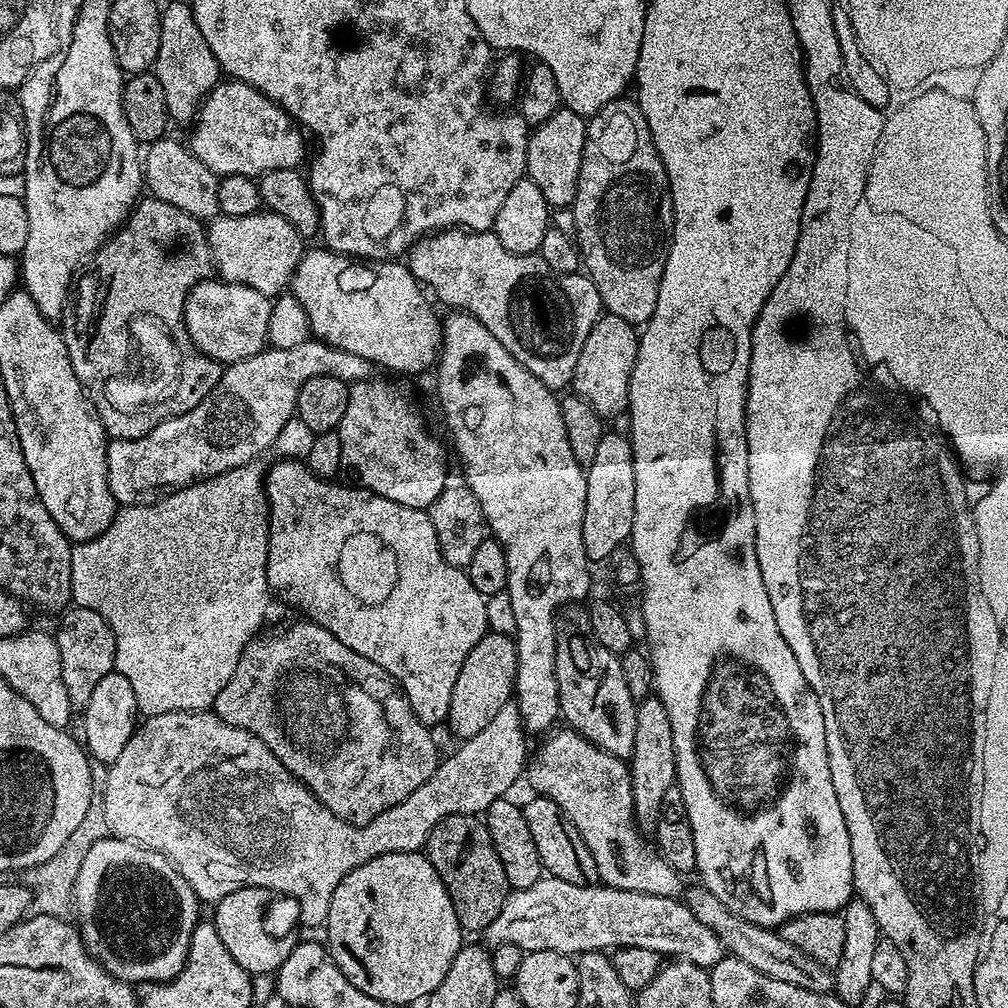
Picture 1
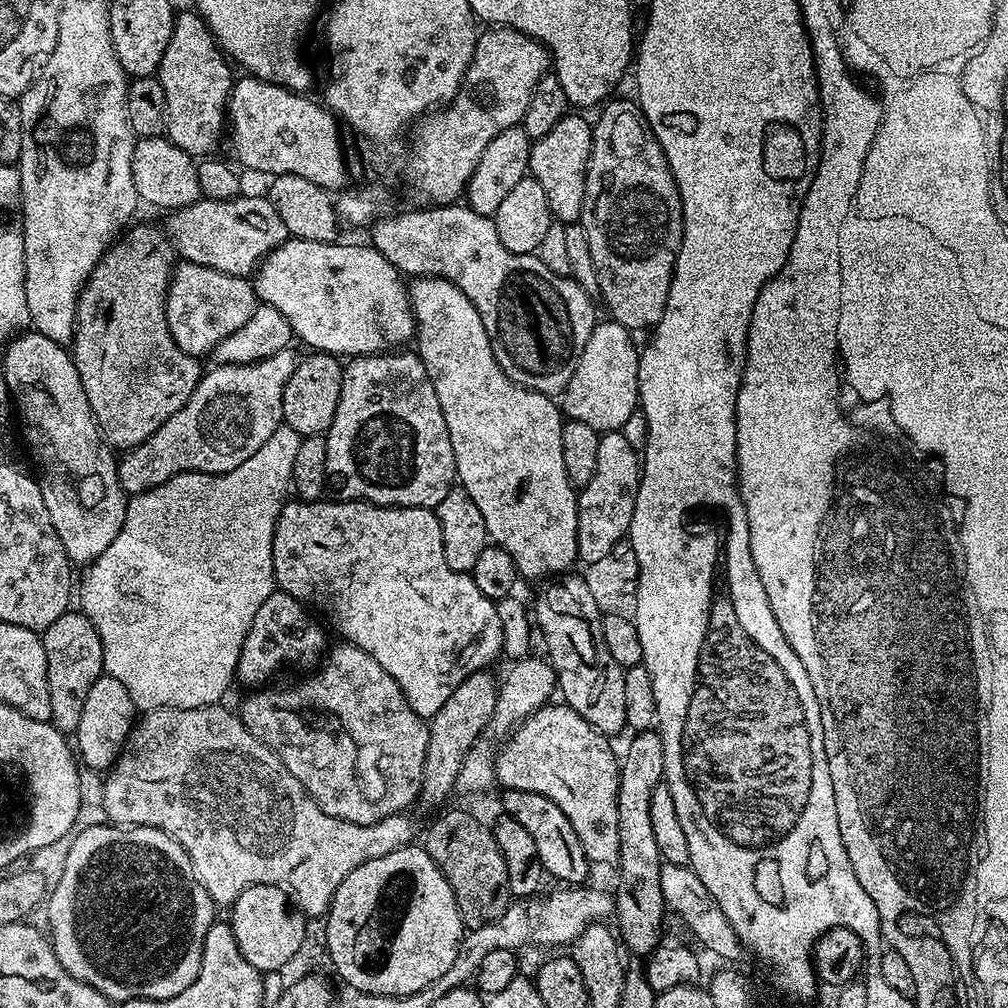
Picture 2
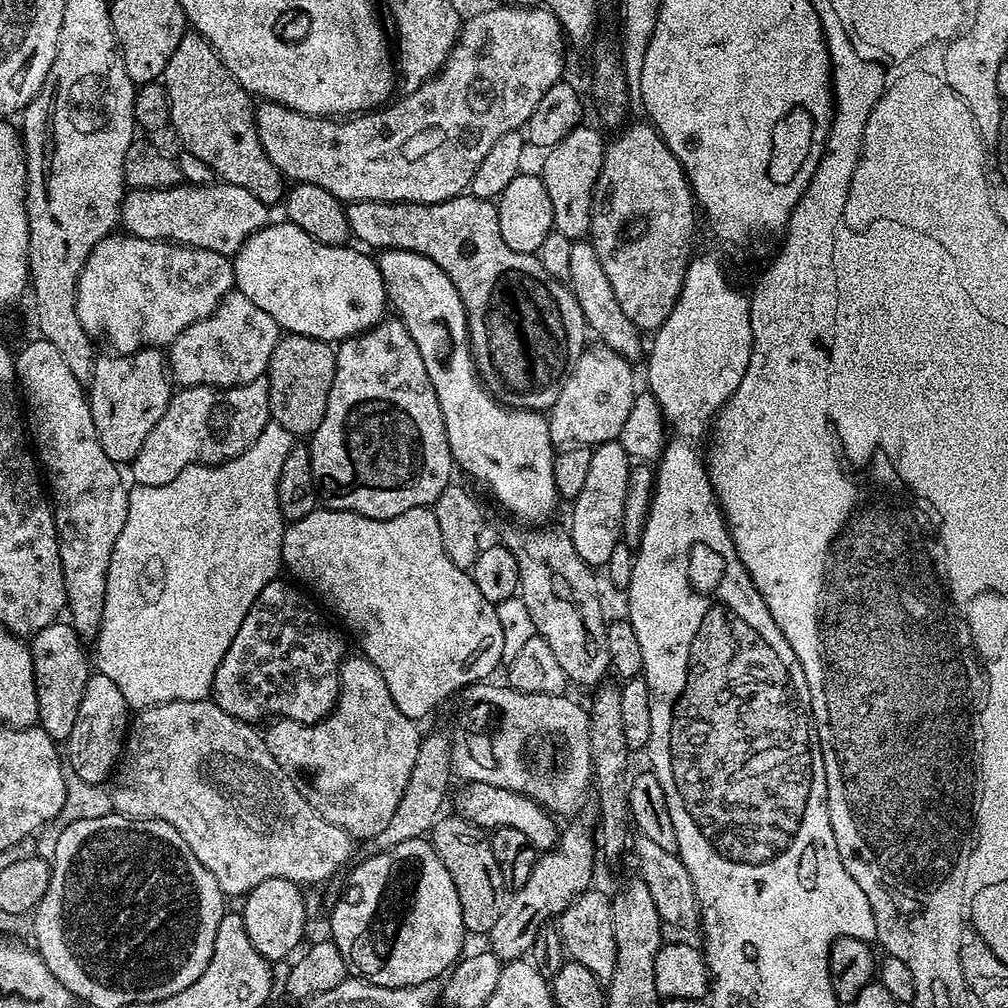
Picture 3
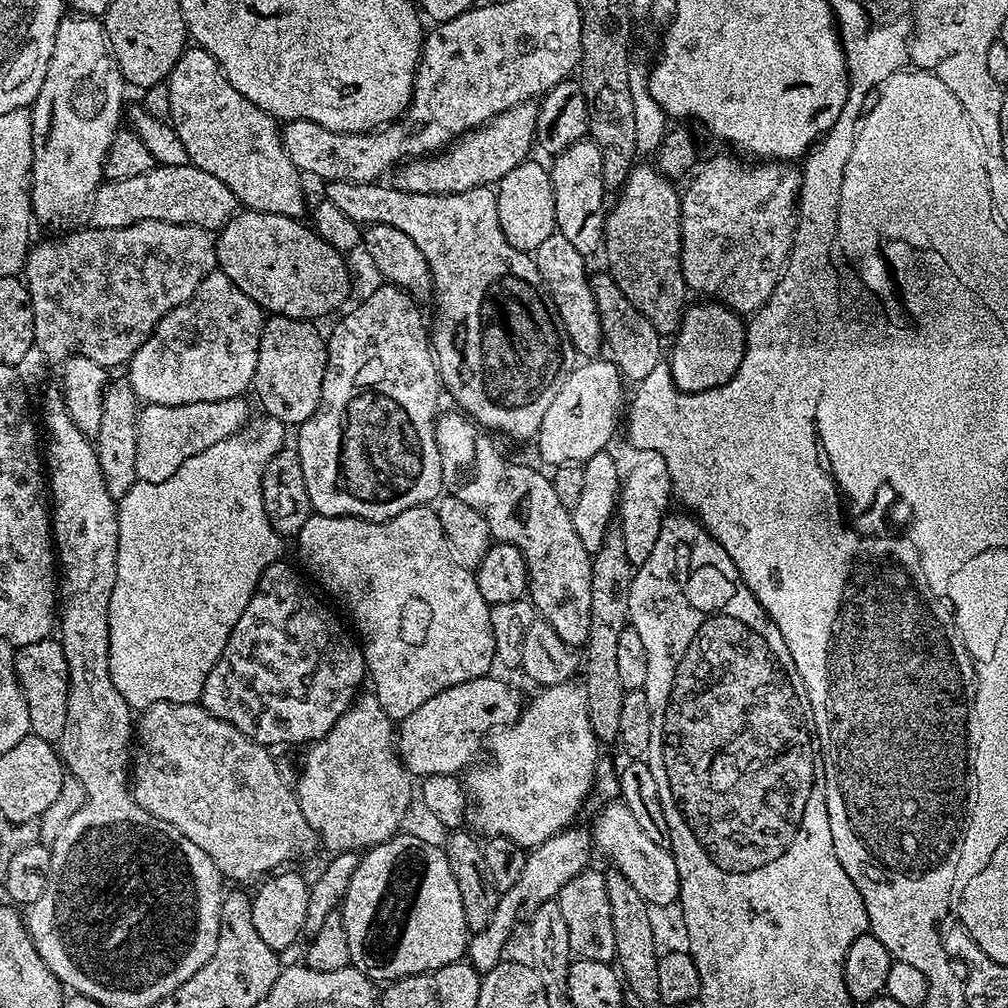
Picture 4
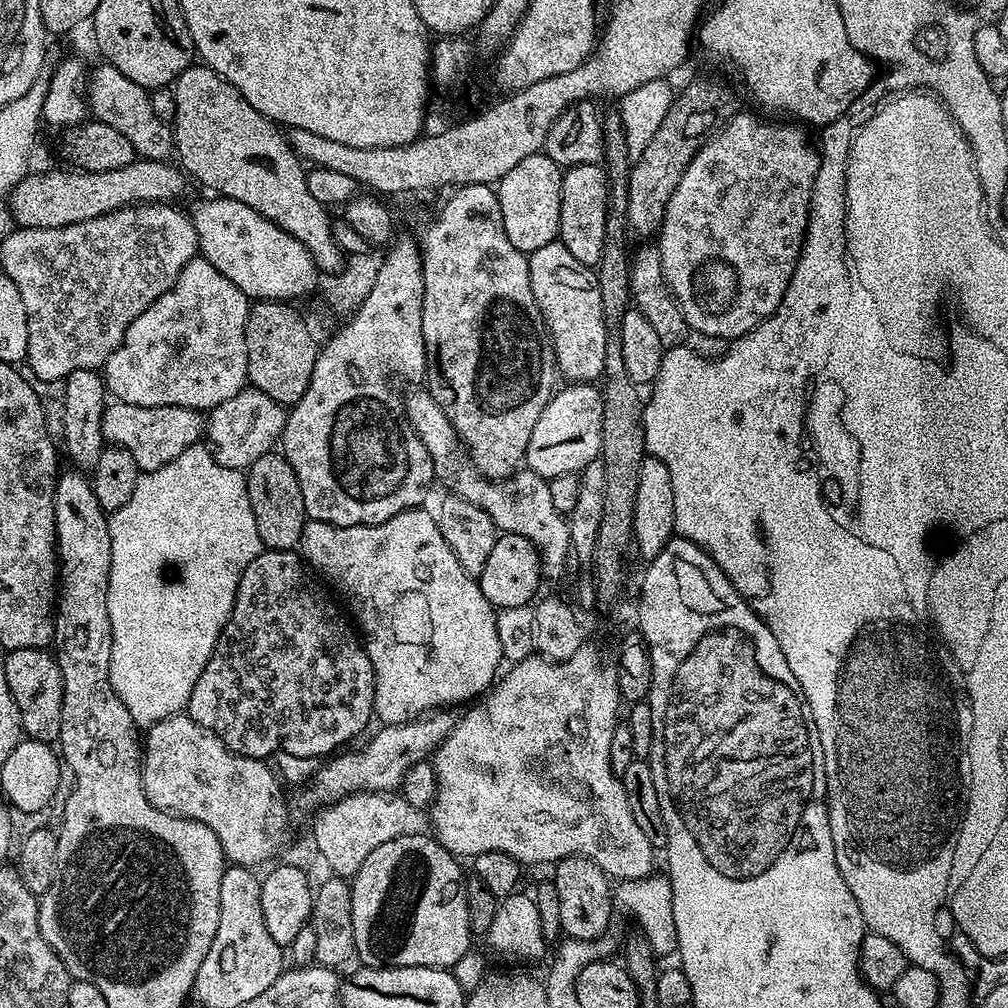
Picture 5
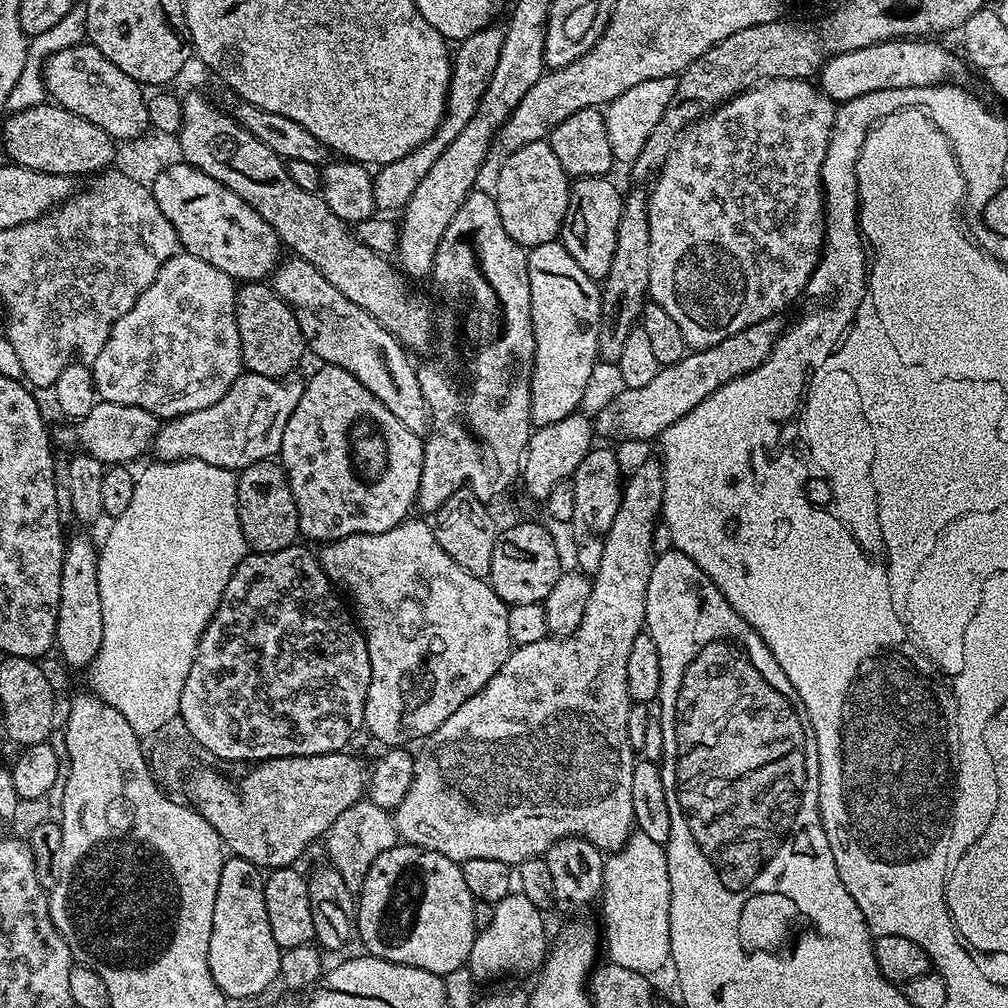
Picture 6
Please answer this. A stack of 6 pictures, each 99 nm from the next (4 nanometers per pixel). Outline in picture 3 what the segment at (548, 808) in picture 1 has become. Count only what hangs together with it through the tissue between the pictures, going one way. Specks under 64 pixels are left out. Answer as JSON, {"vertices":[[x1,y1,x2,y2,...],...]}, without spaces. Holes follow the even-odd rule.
{"vertices":[[468,782,463,787,464,789,460,792,459,815,485,830,498,828,522,830,522,834,526,834,526,838,530,838,530,842,540,854,546,853,556,846,561,833,561,829,558,826,556,828,557,817,549,812,540,801,533,800,531,795,506,790,502,786,490,786,486,782,477,784]]}

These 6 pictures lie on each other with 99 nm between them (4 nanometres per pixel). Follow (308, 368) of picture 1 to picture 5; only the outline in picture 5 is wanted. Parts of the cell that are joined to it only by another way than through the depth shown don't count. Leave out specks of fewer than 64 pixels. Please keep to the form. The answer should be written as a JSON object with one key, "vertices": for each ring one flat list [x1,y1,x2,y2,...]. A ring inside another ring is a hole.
{"vertices":[[112,402,105,407,102,434,109,445,125,448,134,458,141,473,153,472,166,462,178,458,182,450,201,443,206,432,206,420,195,408,182,406,134,406]]}

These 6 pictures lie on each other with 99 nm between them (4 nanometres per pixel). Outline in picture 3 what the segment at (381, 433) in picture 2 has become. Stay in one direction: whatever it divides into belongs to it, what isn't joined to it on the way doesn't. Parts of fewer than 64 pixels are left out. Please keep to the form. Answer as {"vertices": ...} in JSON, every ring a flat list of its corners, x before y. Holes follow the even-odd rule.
{"vertices":[[385,318,376,327,369,328,359,336,350,336,347,340,339,341,336,348,336,373,334,382,330,386,330,398,326,402,326,414,318,430,310,437,308,453,312,459,312,473,316,479,319,499,327,507,336,508,340,512,356,512,366,518,385,520,394,518,406,510,427,508,436,503,438,494,442,494,442,490,446,490,446,486,453,479,454,461,450,442,446,438,446,426,442,422,442,410,438,406,438,394,434,394,434,386,430,386,430,374,426,374,426,362,422,362,422,354,418,354,414,338,410,338,406,326,398,318]]}

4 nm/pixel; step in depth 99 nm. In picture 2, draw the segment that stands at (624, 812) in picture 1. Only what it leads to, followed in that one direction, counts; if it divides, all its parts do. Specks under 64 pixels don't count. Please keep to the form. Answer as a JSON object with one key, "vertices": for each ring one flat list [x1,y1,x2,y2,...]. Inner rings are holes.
{"vertices":[[549,702,520,721,511,740,509,748,495,753,495,783,500,783,504,790,526,790,550,798,570,818,570,826,574,826,574,834,578,834,589,861,593,865,615,865,620,859,616,805,620,760,608,745,609,737,597,732,570,705]]}

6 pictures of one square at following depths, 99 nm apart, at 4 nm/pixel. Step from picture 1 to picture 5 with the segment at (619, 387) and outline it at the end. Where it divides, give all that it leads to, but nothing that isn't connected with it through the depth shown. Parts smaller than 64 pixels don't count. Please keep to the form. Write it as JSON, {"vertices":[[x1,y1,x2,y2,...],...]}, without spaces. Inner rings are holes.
{"vertices":[[572,382,561,387,542,410,524,460,527,471,550,481,558,474,577,474,601,455,603,402,601,389,592,382]]}

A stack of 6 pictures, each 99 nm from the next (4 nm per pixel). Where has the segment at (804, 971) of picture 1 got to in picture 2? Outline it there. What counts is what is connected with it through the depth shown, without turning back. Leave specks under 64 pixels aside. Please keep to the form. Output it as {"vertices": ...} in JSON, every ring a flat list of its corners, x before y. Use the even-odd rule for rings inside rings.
{"vertices":[[661,863,660,885,662,886,662,898,664,907,669,913,672,912,696,935,696,940,700,944,705,944,712,952,717,952,724,959,724,962,736,962,742,953,742,945,736,939,734,930,730,922,726,922,726,916,722,914,722,906,714,902,710,890,702,886,702,878,692,871,688,864]]}

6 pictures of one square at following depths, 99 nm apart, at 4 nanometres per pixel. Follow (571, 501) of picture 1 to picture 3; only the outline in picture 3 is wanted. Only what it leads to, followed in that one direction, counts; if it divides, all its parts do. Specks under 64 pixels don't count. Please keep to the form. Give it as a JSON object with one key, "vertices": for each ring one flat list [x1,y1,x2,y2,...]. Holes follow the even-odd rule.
{"vertices":[[385,248,375,257,378,270,384,279,388,304,396,307,395,315,406,326,410,338,426,362,426,374,430,374,430,386,438,394,438,406,442,410,442,422,446,426,446,438,450,442,453,461,460,464,480,483,496,495,496,500,513,516,513,521,528,526,540,526,558,505,554,482,554,445,550,438,548,417,544,412,530,412,526,408,509,408,500,403,487,388,476,370,472,359,472,346,468,342,468,315,460,297,460,291,450,282,446,270,430,258,414,250]]}

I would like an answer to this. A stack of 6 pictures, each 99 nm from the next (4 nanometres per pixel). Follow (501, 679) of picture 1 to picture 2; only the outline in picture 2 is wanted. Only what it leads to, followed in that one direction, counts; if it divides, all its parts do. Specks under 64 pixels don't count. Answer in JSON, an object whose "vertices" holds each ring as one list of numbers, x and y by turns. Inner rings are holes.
{"vertices":[[481,670,468,675,446,698,445,705,429,719,426,761,423,762,423,774,418,781,418,798,422,804,438,806,453,788,455,790,467,752,487,729,498,691,495,679,492,680,489,674,489,671]]}

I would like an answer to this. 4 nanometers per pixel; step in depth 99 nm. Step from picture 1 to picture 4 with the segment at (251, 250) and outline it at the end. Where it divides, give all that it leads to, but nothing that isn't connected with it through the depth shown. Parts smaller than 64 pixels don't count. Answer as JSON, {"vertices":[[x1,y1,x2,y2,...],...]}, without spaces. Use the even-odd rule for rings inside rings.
{"vertices":[[156,164,146,174,121,180,104,180,86,208,87,223,94,228,121,228,143,220,189,224,219,230,236,215,238,201,230,186,218,182,214,174,198,170,192,164,166,166]]}

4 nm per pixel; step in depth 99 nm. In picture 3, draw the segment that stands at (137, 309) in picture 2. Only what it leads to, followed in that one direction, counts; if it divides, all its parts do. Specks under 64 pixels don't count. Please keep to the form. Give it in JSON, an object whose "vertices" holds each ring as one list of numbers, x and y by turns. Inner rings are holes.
{"vertices":[[144,346,138,352,107,355,97,355,86,395,98,442,102,442,106,458,110,458,118,466,128,466,138,450,142,450,146,434,150,434,158,418,166,414,168,403,174,395,174,384,170,379,165,353,159,347]]}

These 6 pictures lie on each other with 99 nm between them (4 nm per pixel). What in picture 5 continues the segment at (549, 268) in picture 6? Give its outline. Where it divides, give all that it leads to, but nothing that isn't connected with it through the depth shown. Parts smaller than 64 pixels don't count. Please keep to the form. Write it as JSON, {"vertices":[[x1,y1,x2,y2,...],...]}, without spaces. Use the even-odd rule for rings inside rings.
{"vertices":[[559,242,555,244,547,244,542,246,542,250,534,250,528,256,528,269,530,270,530,286,534,290,534,298,540,307,540,313,544,319,544,325,548,327,548,339,556,355,556,366,561,377,565,376,565,381,568,382,596,382,601,379,603,374,603,363,605,355,610,351,610,339,606,334,606,325,602,316,602,297,599,289,599,278,597,273,593,271,589,265,578,262,578,258,574,258,574,254,570,254,570,250,566,250,566,246]]}

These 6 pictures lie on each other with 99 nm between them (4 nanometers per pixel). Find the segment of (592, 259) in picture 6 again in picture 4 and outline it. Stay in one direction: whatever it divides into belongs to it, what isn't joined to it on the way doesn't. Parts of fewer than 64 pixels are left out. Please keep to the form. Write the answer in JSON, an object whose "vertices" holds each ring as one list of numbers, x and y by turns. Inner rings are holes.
{"vertices":[[590,138,574,142,566,150,555,153,553,164,550,164,552,185,554,186,554,210,556,211,556,227,586,258,591,257,591,252,601,247,604,242,604,217,606,203,604,196,606,189,602,174,602,157,598,146]]}

